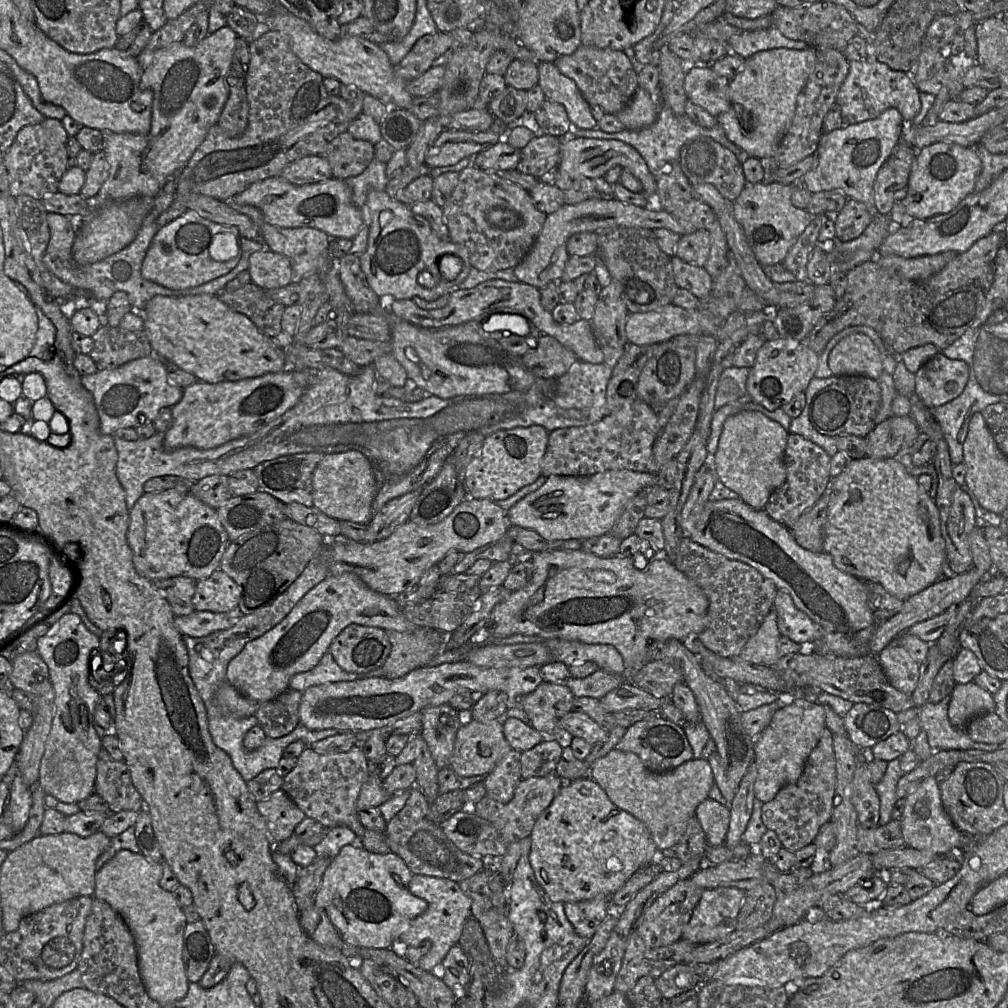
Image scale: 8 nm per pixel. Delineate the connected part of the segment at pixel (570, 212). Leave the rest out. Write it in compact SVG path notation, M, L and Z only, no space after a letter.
M593 197L576 204L563 205L551 214L547 214L541 232L533 246L523 260L513 268L518 281L532 285L538 289L549 282L559 282L564 272L565 265L570 257L567 251L568 239L579 232L595 232L598 229L609 227L641 227L648 229L665 228L682 236L685 229L673 215L652 203L652 209L612 199Z

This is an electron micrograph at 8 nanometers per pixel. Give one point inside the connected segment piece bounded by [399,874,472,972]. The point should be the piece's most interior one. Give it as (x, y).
(449, 907)

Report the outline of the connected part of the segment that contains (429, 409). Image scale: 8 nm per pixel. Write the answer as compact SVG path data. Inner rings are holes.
M583 361L575 362L569 370L560 377L557 378L537 378L535 383L526 391L511 391L502 394L485 394L485 395L460 395L449 399L442 399L435 395L430 395L427 398L424 398L421 401L417 402L406 402L401 399L397 399L394 397L381 397L378 396L375 392L375 383L377 380L377 372L374 369L373 363L364 367L361 367L361 372L357 376L348 376L337 371L334 368L324 368L316 370L313 373L313 383L305 390L300 400L297 402L295 406L287 410L281 416L273 419L269 423L260 427L255 432L245 435L243 437L230 440L220 446L210 449L199 449L195 447L181 447L173 450L166 450L163 446L164 441L164 433L157 432L149 438L146 439L137 439L135 441L128 441L124 439L120 439L118 437L114 437L114 444L118 453L118 459L116 464L116 475L117 478L122 485L125 495L126 495L126 506L130 511L136 501L145 493L143 486L146 481L151 478L158 476L166 476L173 475L178 476L184 479L188 479L194 482L199 481L200 479L210 476L210 475L229 475L231 473L245 470L245 469L253 469L258 464L276 459L280 456L289 455L289 454L297 454L297 453L308 453L308 452L319 452L324 454L329 453L340 453L348 450L356 450L360 451L364 454L367 459L370 461L373 473L377 483L377 493L375 495L374 501L372 503L373 512L378 512L388 501L400 497L404 494L407 494L411 491L421 490L425 487L430 481L432 481L436 475L441 470L447 458L449 458L455 448L457 447L460 440L462 440L465 436L471 433L480 433L484 436L488 436L498 430L511 429L515 427L529 427L532 425L541 425L548 432L551 432L555 429L559 428L569 428L569 427L580 427L586 426L590 424L594 424L600 421L604 416L607 415L607 403L606 403L606 391L607 385L612 377L613 368L608 366L606 363L600 364L591 364Z

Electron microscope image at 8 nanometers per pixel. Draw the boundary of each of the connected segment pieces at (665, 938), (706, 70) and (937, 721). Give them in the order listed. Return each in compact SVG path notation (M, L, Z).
M688 878L677 882L657 897L645 911L642 921L636 929L636 932L644 940L646 946L657 948L679 941L703 891L704 889L702 887L697 886Z
M711 65L687 66L684 81L687 98L714 117L731 107L729 86L730 80L716 74Z
M946 696L938 703L926 702L919 708L921 728L925 730L931 749L941 750L983 750L994 751L1000 744L975 742L965 729L954 727L948 717L951 696Z

